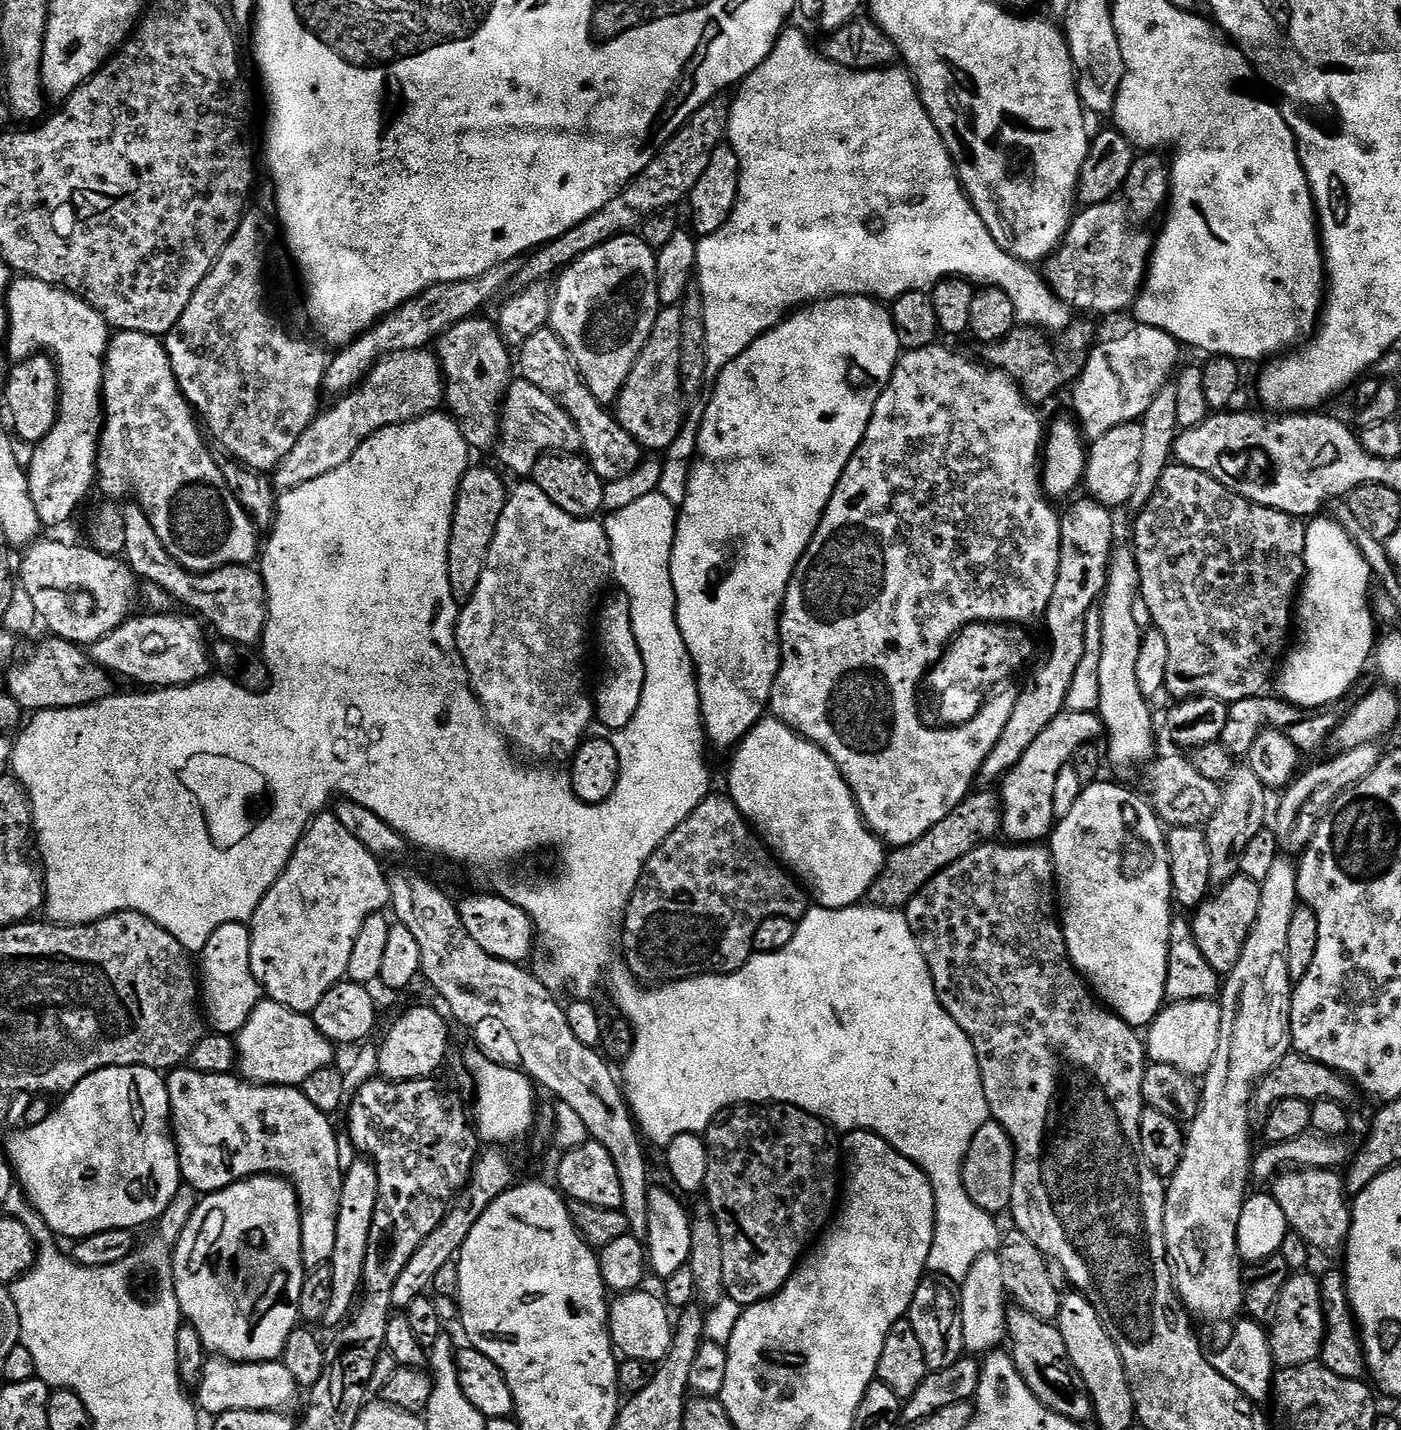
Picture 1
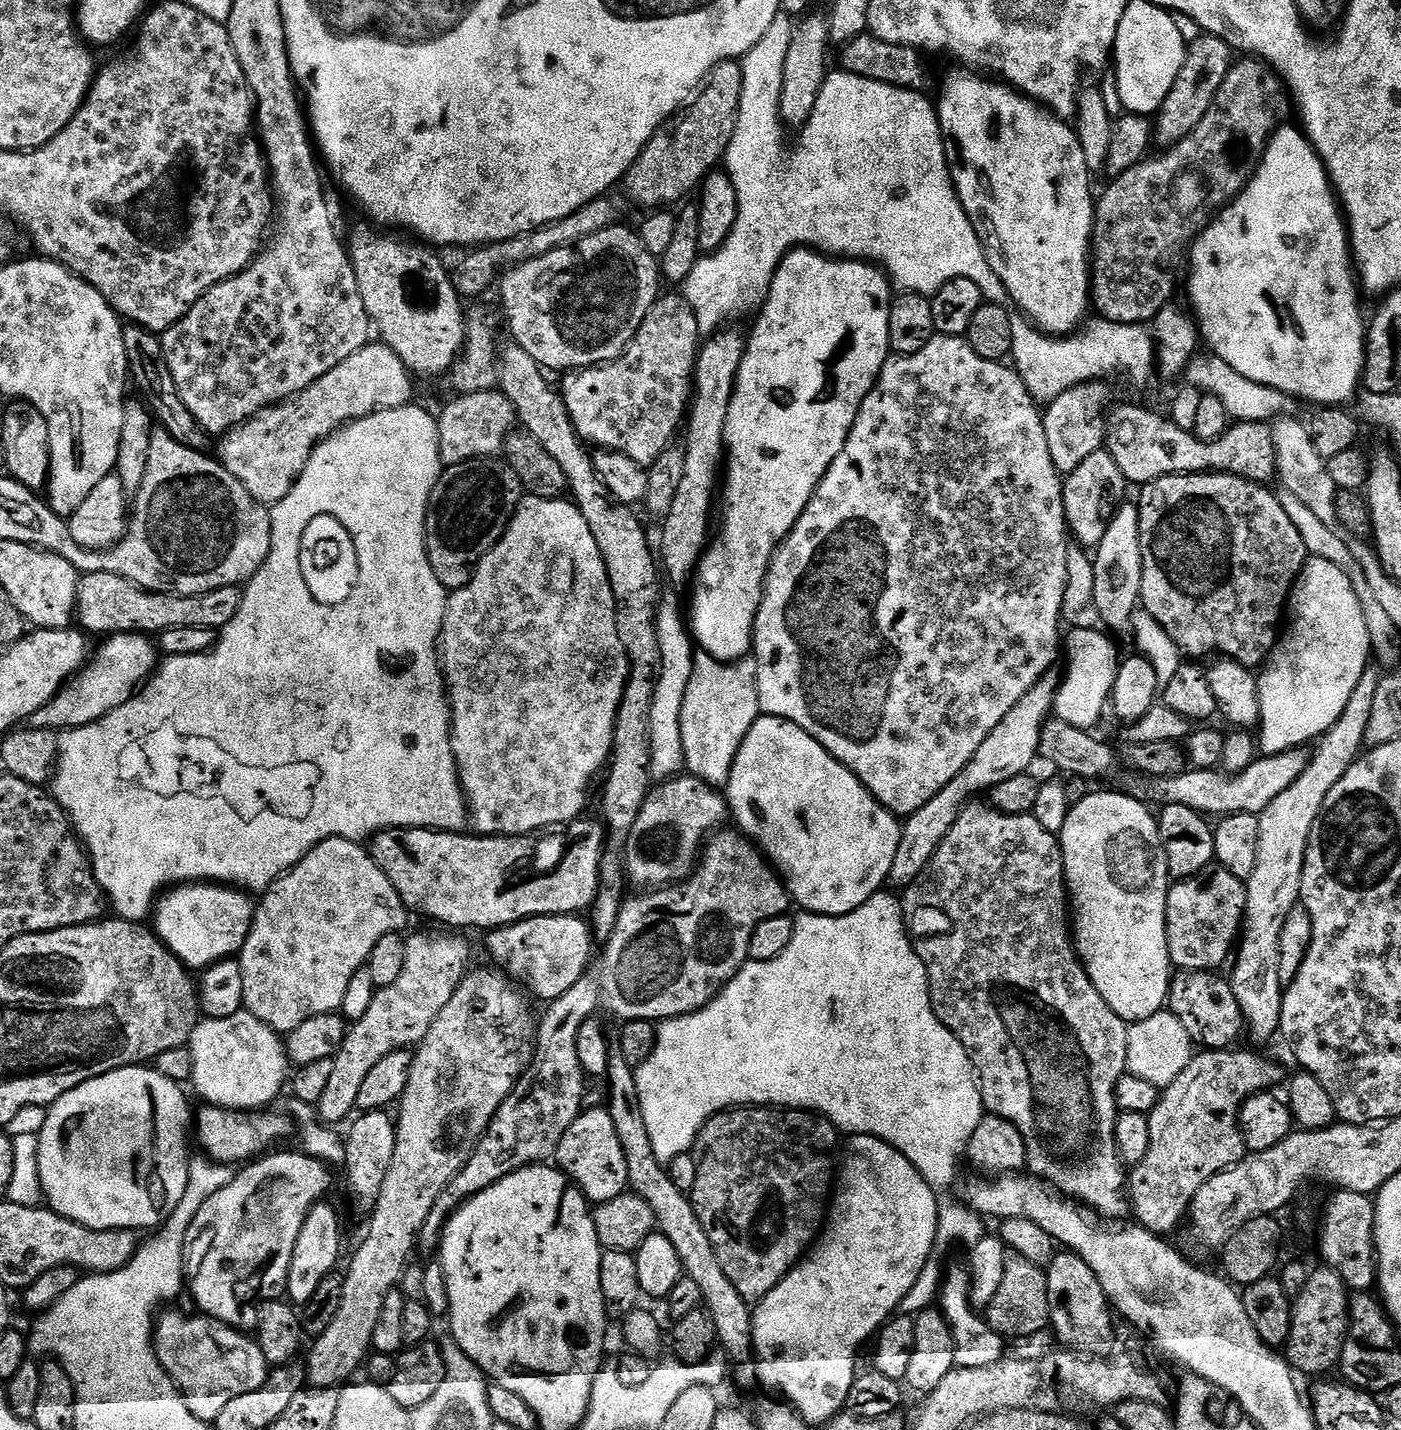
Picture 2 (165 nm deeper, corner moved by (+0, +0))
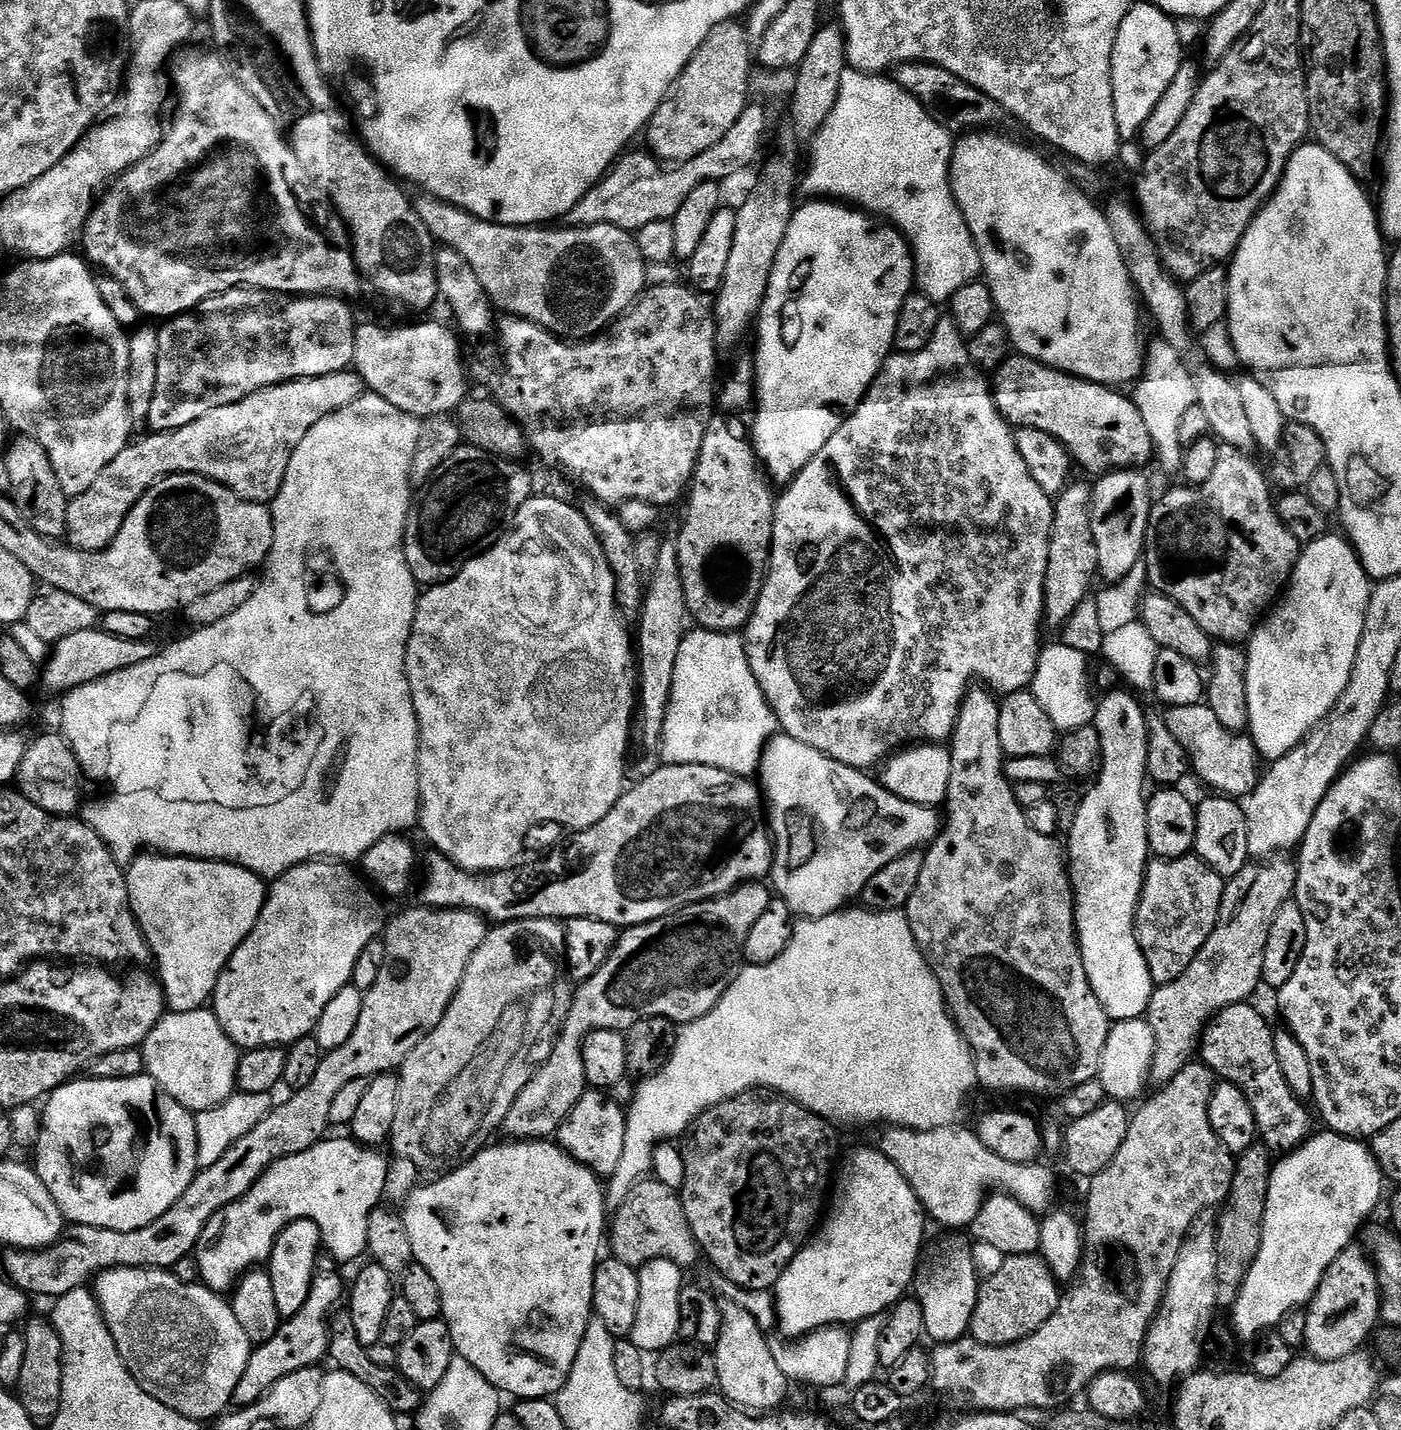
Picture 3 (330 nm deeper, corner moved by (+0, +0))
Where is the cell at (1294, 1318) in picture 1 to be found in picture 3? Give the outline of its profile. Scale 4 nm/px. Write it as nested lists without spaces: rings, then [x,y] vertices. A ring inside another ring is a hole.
[[[1349,1246],[1330,1262],[1318,1290],[1306,1305],[1304,1348],[1315,1360],[1346,1358],[1346,1354],[1359,1352],[1367,1345],[1364,1343],[1368,1335],[1370,1340],[1380,1323],[1380,1283],[1376,1266],[1363,1247]]]

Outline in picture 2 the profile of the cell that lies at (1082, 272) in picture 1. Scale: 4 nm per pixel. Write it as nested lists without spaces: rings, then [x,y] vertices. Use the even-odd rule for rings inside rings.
[[[1237,59],[1210,110],[1206,110],[1206,116],[1189,136],[1172,148],[1163,149],[1161,156],[1152,154],[1130,166],[1130,170],[1111,181],[1112,185],[1101,196],[1099,193],[1094,204],[1090,249],[1090,304],[1099,319],[1144,326],[1158,310],[1173,303],[1172,295],[1179,284],[1181,287],[1182,269],[1189,263],[1192,244],[1217,211],[1231,204],[1255,176],[1273,132],[1287,121],[1284,119],[1288,108],[1290,112],[1290,93],[1279,72],[1262,60]]]

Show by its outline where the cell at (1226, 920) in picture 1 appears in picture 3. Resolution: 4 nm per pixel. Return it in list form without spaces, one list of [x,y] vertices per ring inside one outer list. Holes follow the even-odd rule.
[[[1195,854],[1179,856],[1173,860],[1149,859],[1148,868],[1144,872],[1142,894],[1136,907],[1136,937],[1138,946],[1146,958],[1146,966],[1150,966],[1153,985],[1169,984],[1174,982],[1174,978],[1182,978],[1190,962],[1194,962],[1202,946],[1206,946],[1210,934],[1220,921],[1225,883],[1225,877],[1219,876]]]

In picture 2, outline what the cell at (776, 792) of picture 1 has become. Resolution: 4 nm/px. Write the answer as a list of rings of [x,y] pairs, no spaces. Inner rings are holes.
[[[759,715],[757,720],[750,726],[744,741],[741,743],[737,756],[734,758],[732,769],[729,770],[729,780],[726,787],[726,799],[731,819],[736,819],[735,827],[749,840],[758,842],[761,853],[766,854],[767,859],[774,865],[775,871],[786,881],[789,897],[801,904],[805,913],[814,916],[845,916],[858,906],[862,906],[876,892],[885,887],[890,866],[894,866],[894,854],[898,850],[900,841],[901,821],[890,810],[886,810],[873,798],[862,786],[862,782],[846,766],[837,762],[827,750],[823,748],[806,730],[794,726],[790,721],[777,716]]]

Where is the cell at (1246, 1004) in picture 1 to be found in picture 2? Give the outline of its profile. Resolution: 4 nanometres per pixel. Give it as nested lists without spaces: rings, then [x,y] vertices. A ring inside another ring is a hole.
[[[1369,666],[1362,674],[1358,686],[1354,686],[1354,694],[1350,694],[1350,702],[1346,702],[1346,710],[1342,710],[1342,718],[1334,722],[1334,726],[1320,737],[1314,751],[1308,757],[1306,770],[1302,770],[1298,780],[1287,787],[1284,793],[1278,794],[1270,806],[1259,815],[1258,826],[1258,862],[1254,866],[1254,874],[1246,882],[1248,885],[1248,897],[1246,898],[1246,910],[1242,931],[1238,937],[1238,947],[1234,952],[1234,963],[1231,965],[1232,976],[1230,983],[1234,990],[1234,998],[1238,998],[1238,1006],[1244,1015],[1247,1035],[1252,1035],[1256,1044],[1264,1044],[1273,1035],[1280,1031],[1280,1015],[1282,1014],[1282,1002],[1284,1001],[1285,985],[1278,978],[1278,938],[1282,938],[1282,926],[1286,923],[1286,914],[1294,910],[1294,906],[1300,903],[1300,883],[1302,882],[1302,870],[1304,869],[1304,855],[1310,838],[1310,830],[1318,818],[1318,814],[1324,805],[1326,794],[1334,790],[1334,786],[1350,770],[1355,760],[1362,755],[1364,735],[1366,734],[1366,722],[1370,722],[1370,709],[1374,704],[1374,694],[1378,694],[1381,673],[1375,672],[1375,667]]]

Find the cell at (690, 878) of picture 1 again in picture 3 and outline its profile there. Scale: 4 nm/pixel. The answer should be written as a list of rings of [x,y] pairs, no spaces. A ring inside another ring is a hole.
[[[767,883],[741,884],[726,896],[698,902],[689,908],[679,908],[669,916],[623,929],[612,947],[608,961],[598,970],[598,974],[583,981],[575,989],[568,1017],[557,1035],[550,1058],[536,1071],[534,1078],[526,1082],[522,1094],[514,1098],[514,1106],[510,1106],[510,1114],[506,1114],[502,1125],[503,1135],[508,1135],[505,1137],[512,1142],[548,1140],[555,1137],[562,1122],[566,1122],[570,1110],[578,1106],[588,1088],[586,1066],[582,1066],[582,1046],[584,1039],[594,1030],[624,1032],[634,1026],[634,1022],[651,1016],[675,1020],[677,1025],[683,1026],[710,1014],[710,1010],[718,1006],[722,994],[726,994],[745,963],[746,934],[750,934],[750,929],[758,923],[759,916],[766,911],[766,906],[770,906],[773,899]]]

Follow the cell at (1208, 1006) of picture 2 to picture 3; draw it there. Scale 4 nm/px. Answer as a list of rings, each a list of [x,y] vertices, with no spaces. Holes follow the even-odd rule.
[[[1255,1003],[1229,1004],[1204,1026],[1198,1049],[1199,1059],[1212,1069],[1221,1081],[1238,1086],[1250,1098],[1254,1118],[1258,1122],[1259,1139],[1273,1154],[1293,1152],[1313,1135],[1313,1113],[1303,1099],[1286,1086],[1282,1070],[1278,1067],[1278,1054],[1274,1054],[1274,1028],[1255,1008]]]

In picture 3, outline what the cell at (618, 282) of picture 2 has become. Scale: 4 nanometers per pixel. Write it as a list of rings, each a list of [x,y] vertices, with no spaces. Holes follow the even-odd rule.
[[[420,194],[420,197],[415,197],[414,203],[418,218],[422,218],[433,240],[437,245],[458,250],[458,254],[462,254],[462,258],[466,258],[466,262],[474,266],[474,274],[478,274],[482,290],[486,290],[493,305],[501,313],[521,316],[523,320],[534,322],[565,340],[575,342],[599,337],[609,325],[619,320],[649,287],[650,268],[638,250],[635,235],[618,226],[599,224],[585,228],[516,228],[512,224],[491,224],[489,220],[464,212],[450,202],[439,200],[437,196]]]

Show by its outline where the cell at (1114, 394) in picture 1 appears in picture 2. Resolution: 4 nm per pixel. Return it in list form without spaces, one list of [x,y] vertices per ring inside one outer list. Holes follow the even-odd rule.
[[[1099,380],[1079,384],[1058,394],[1058,398],[1054,398],[1051,404],[1043,409],[1046,446],[1050,446],[1050,458],[1057,472],[1067,474],[1074,471],[1078,466],[1082,466],[1082,462],[1086,462],[1086,458],[1090,458],[1090,454],[1105,447],[1106,413],[1113,403],[1108,386]]]

